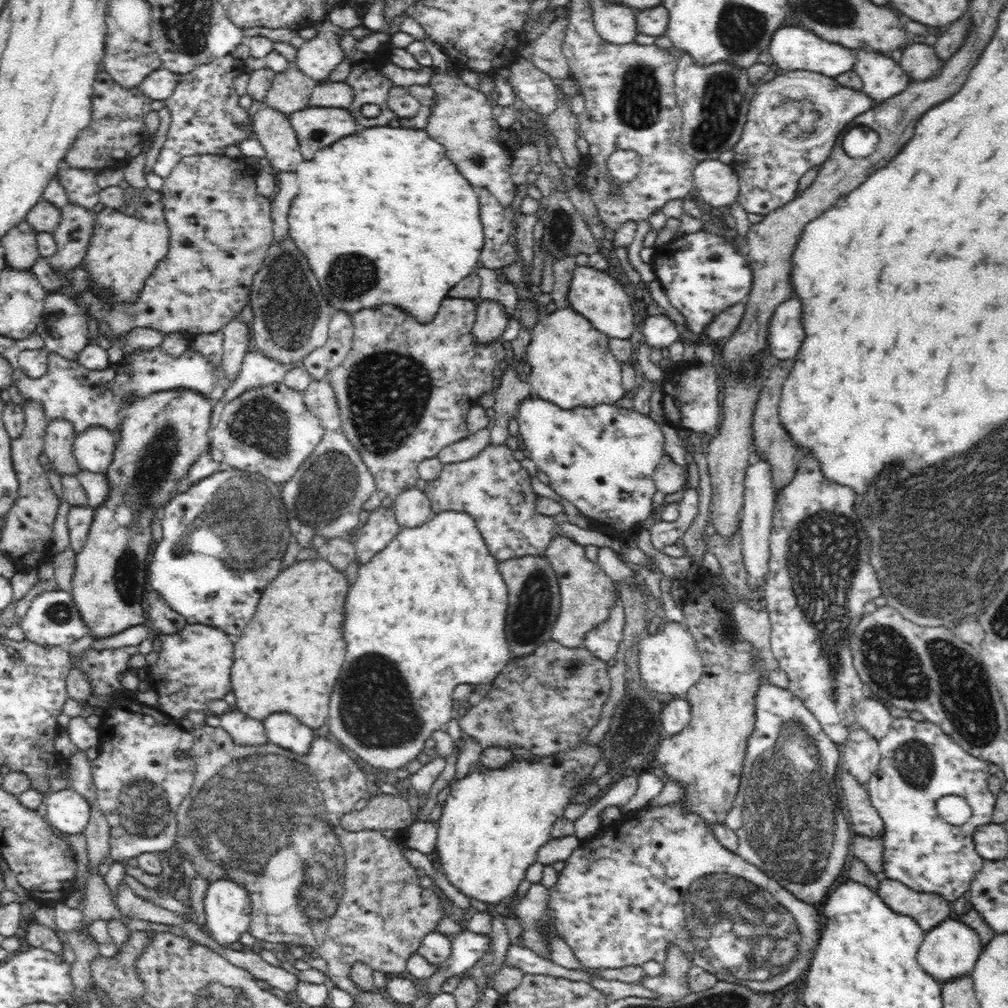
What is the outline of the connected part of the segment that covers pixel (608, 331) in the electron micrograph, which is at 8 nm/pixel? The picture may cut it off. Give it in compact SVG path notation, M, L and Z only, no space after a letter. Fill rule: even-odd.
M577 266L573 273L572 283L566 296L576 313L584 316L593 327L612 339L636 338L634 312L630 304L629 293L616 279L594 267Z

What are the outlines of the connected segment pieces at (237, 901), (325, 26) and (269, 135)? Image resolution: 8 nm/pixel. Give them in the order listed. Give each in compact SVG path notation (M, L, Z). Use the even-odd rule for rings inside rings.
M226 878L215 880L209 884L203 903L208 934L222 947L239 941L240 935L249 929L253 904L250 893L242 885Z
M326 10L323 20L314 24L318 29L318 36L306 40L298 48L297 61L294 63L318 83L326 80L328 74L345 58L338 40L338 36L343 36L345 31L328 20L328 13L329 10Z
M262 106L253 116L253 138L264 147L264 158L278 171L292 172L304 161L296 131L284 113Z

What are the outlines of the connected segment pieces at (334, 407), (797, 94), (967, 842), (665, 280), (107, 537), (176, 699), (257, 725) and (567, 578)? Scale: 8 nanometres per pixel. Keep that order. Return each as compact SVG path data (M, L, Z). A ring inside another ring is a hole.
M311 381L303 392L306 408L320 421L325 430L339 431L341 420L337 398L330 384L325 381Z
M787 71L772 80L757 85L750 99L747 121L740 140L733 146L734 157L730 162L738 175L738 202L747 213L768 214L783 207L796 196L798 180L815 166L820 166L831 155L839 133L845 132L849 124L876 105L863 89L846 88L834 78L818 72Z
M894 718L890 730L879 741L881 760L878 770L867 782L868 795L884 823L883 871L886 878L898 880L914 892L933 892L954 903L966 895L972 879L982 869L985 859L978 855L973 841L978 826L992 823L996 792L989 787L986 760L965 752L942 728L932 722L918 722L911 718ZM947 795L964 798L971 808L971 819L960 826L947 823L937 811L937 802Z
M700 229L673 238L657 248L651 262L656 277L667 294L672 307L686 319L686 327L694 334L705 335L705 326L726 308L745 302L752 288L752 270L728 236Z
M173 389L156 392L136 399L125 408L119 433L116 435L112 462L105 472L109 484L108 498L97 506L94 520L80 552L76 553L75 571L71 582L71 595L88 625L88 634L94 639L118 634L131 626L144 625L146 616L142 608L144 587L148 582L148 552L154 546L152 520L162 510L170 494L176 493L176 484L188 474L188 468L202 453L209 452L210 418L214 402L192 390Z
M186 624L177 633L169 635L155 635L161 642L161 650L157 661L148 666L148 674L144 686L151 687L158 693L158 710L169 718L177 721L185 718L185 713L190 710L209 713L208 700L223 699L231 691L230 677L234 660L234 645L228 633L205 624Z
M232 708L219 715L219 718L221 728L226 730L236 745L258 747L269 743L263 721Z
M560 534L553 536L551 543L542 554L550 561L556 573L560 589L560 612L552 627L552 639L568 648L582 647L582 644L584 644L584 636L587 635L587 632L590 632L595 626L608 620L611 611L616 607L614 606L616 603L616 589L612 583L612 578L606 575L606 572L602 570L596 561L590 561L586 557L584 547L576 543L573 539Z

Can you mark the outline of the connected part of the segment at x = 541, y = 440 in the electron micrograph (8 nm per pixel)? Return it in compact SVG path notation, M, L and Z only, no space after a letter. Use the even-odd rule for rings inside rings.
M526 397L519 402L513 419L513 431L522 436L525 449L531 452L529 458L535 462L538 470L549 476L551 488L568 502L572 502L582 514L610 525L613 537L632 537L653 511L652 496L657 488L652 474L666 453L660 425L650 419L649 415L618 407L616 403L564 409L553 402L543 401L540 397Z

